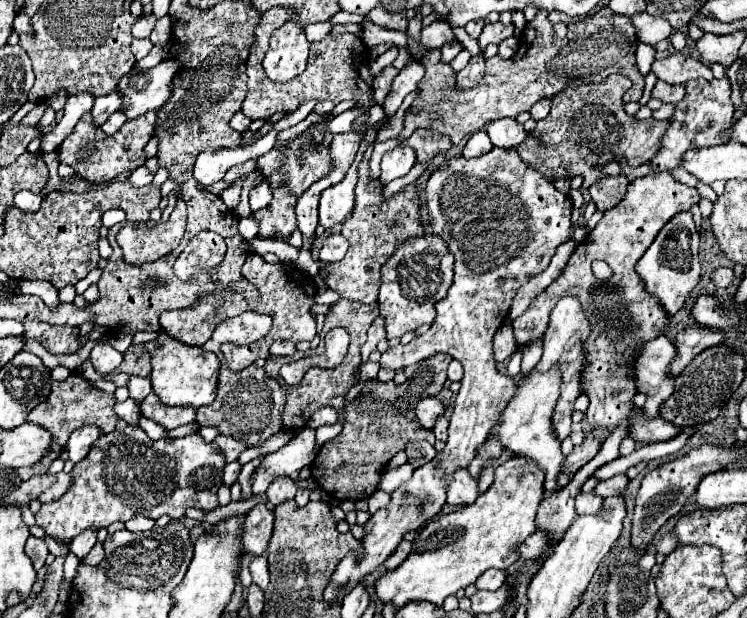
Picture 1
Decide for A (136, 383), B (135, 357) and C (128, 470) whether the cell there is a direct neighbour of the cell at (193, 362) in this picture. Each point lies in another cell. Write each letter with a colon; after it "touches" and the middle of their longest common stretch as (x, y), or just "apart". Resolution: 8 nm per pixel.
A: touches (151, 383)
B: touches (150, 358)
C: apart

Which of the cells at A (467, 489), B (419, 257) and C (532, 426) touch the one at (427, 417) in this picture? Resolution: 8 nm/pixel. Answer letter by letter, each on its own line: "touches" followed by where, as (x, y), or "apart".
A: apart
B: apart
C: apart

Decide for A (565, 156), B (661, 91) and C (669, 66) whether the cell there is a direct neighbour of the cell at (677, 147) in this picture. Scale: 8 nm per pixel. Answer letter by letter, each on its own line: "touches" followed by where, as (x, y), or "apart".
A: touches (659, 141)
B: touches (683, 96)
C: touches (698, 78)

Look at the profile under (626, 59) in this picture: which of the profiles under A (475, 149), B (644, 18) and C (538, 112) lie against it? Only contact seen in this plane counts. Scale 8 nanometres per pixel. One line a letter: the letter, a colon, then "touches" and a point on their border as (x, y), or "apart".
A: touches (477, 131)
B: touches (635, 29)
C: touches (539, 100)

